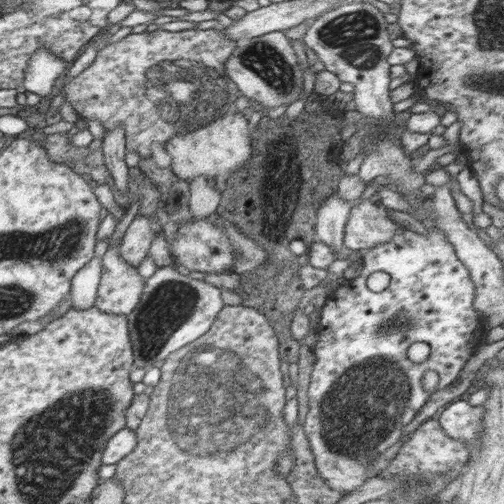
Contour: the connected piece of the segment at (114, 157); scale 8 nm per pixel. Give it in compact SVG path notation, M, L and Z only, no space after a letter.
M123 126L106 131L102 146L104 162L112 175L112 179L114 179L114 184L118 190L125 192L128 190L129 184L129 167L125 162L127 150Z

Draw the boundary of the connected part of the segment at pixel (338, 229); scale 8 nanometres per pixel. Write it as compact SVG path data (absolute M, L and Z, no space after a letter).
M336 192L316 211L315 240L332 247L336 258L344 259L348 256L348 248L343 245L343 236L351 207L352 203L342 199Z

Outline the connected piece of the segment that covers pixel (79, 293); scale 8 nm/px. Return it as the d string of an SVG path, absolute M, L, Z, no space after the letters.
M95 256L72 277L71 291L69 292L72 308L88 310L88 308L95 307L102 269L102 258Z

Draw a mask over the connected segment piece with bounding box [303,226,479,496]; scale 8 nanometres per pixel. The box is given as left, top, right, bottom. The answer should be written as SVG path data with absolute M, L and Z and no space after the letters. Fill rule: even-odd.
M427 226L426 234L420 234L407 229L402 229L392 240L377 244L376 246L367 249L362 258L362 271L358 277L348 279L338 287L332 294L327 295L325 306L322 307L321 318L316 326L320 338L312 351L316 358L313 365L313 370L310 377L310 385L307 391L309 400L309 415L305 420L303 429L307 434L311 451L314 454L315 465L319 475L324 479L324 482L332 489L338 490L342 496L360 488L368 478L368 467L373 460L376 460L382 452L388 450L390 446L396 443L401 436L403 436L406 425L420 412L420 408L427 402L432 391L427 391L422 385L422 378L428 370L438 372L439 382L436 390L442 390L450 386L454 380L458 380L458 374L462 370L464 364L473 355L477 348L471 347L471 340L473 340L472 332L479 330L478 312L474 309L473 298L475 293L474 281L471 279L470 271L463 265L460 258L456 256L453 244L448 242L445 232L439 228ZM373 272L387 272L390 274L389 286L381 292L373 292L366 287L366 279ZM414 342L426 342L430 345L430 355L422 363L415 363L410 361L406 355L406 351Z

